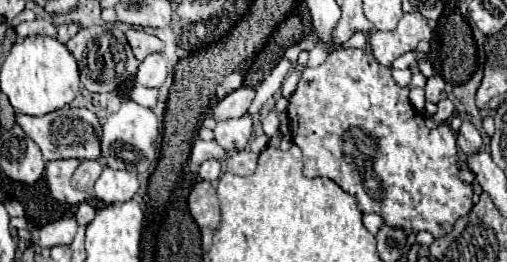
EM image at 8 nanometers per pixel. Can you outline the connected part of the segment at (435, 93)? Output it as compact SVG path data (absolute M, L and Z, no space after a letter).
M434 75L426 81L426 101L432 101L432 103L438 103L442 99L446 99L446 83L442 77Z

